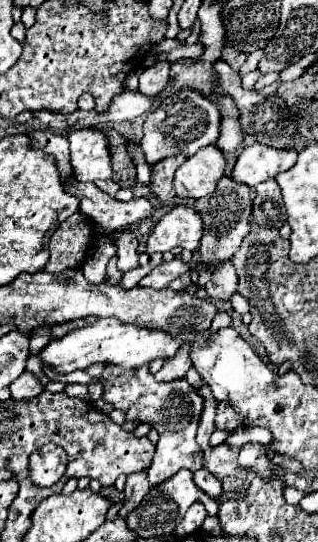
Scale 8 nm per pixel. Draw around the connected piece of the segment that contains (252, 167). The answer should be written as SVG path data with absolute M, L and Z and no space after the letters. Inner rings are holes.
M262 143L246 145L236 159L230 179L256 187L258 183L272 179L278 173L292 167L296 155L296 149L276 149Z

